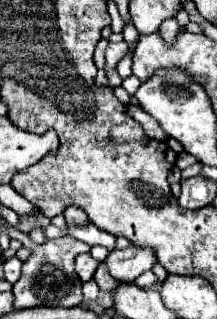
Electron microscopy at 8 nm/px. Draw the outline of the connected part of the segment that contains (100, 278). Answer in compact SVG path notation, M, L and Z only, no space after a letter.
M101 263L99 267L97 267L97 271L95 271L95 283L99 285L99 289L101 291L107 291L107 293L111 293L111 291L115 291L117 289L117 281L109 275L109 271L105 269L105 265Z

